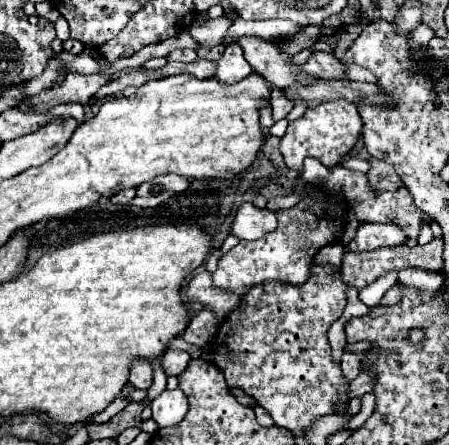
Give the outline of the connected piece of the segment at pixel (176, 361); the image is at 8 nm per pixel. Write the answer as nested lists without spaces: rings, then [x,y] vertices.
[[[167,350],[165,354],[163,354],[163,358],[161,358],[161,366],[163,366],[163,372],[167,374],[167,376],[179,376],[183,370],[185,370],[185,366],[187,366],[187,362],[191,360],[191,356],[187,354],[187,352],[181,352],[181,350]]]

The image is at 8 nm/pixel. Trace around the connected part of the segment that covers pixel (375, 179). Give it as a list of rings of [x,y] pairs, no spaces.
[[[371,158],[371,170],[367,172],[369,176],[369,182],[371,186],[377,190],[377,192],[383,192],[383,190],[397,190],[403,186],[401,178],[395,174],[393,166],[389,166],[387,162],[383,160],[377,160],[377,158]]]

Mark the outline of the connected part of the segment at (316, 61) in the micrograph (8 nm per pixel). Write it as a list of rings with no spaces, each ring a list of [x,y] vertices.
[[[313,52],[309,62],[305,66],[301,66],[305,72],[313,74],[315,78],[321,76],[321,80],[329,80],[329,78],[341,78],[345,76],[345,66],[339,64],[339,60],[331,54],[325,52]]]

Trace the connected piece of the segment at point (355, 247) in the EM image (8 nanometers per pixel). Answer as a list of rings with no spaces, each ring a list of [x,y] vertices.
[[[363,222],[357,228],[355,240],[345,246],[349,252],[365,252],[365,250],[375,250],[383,246],[403,246],[405,244],[405,234],[399,226],[395,224],[369,224]]]

